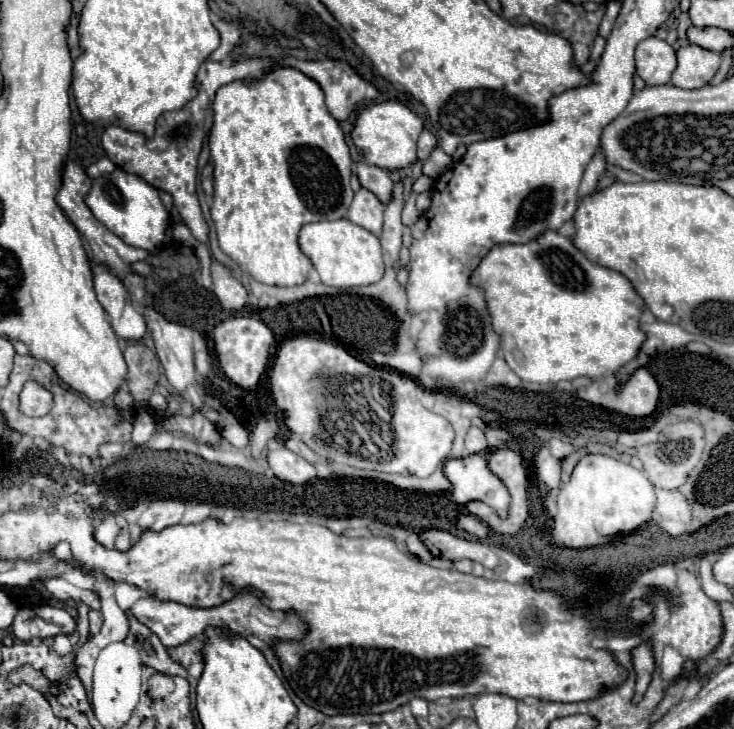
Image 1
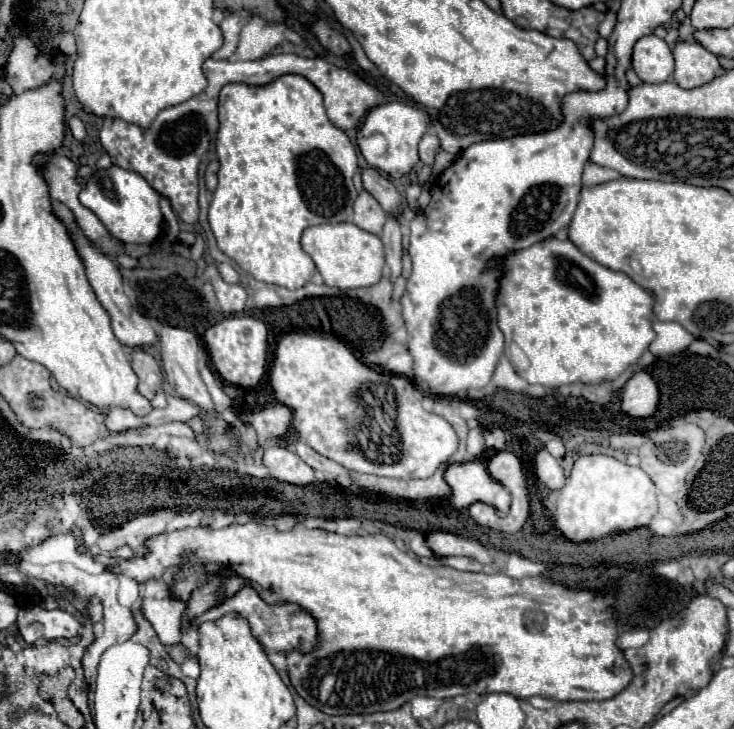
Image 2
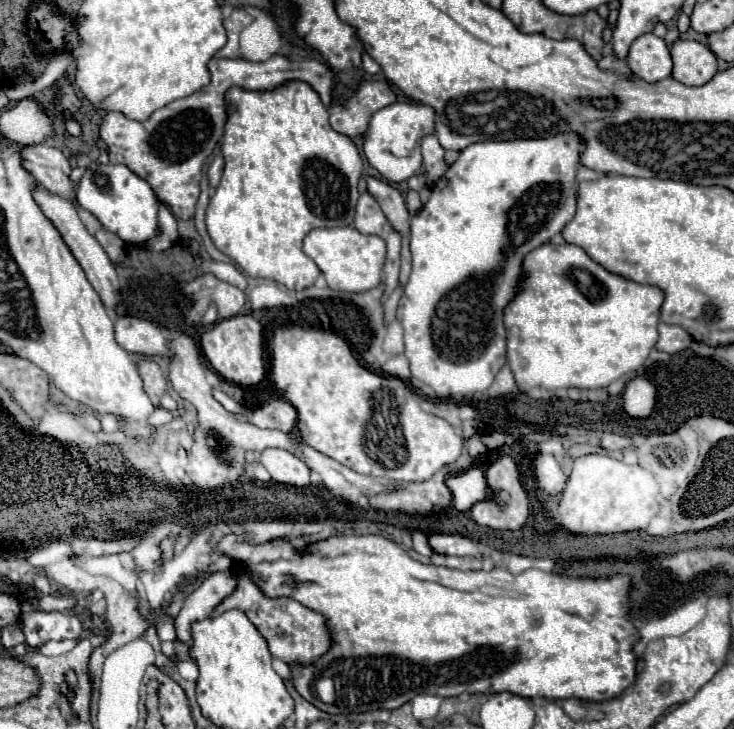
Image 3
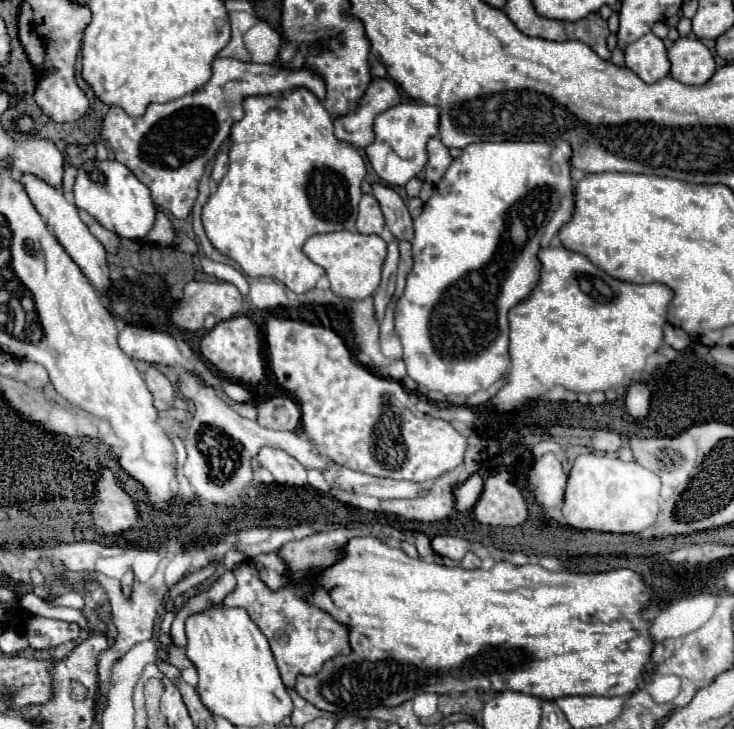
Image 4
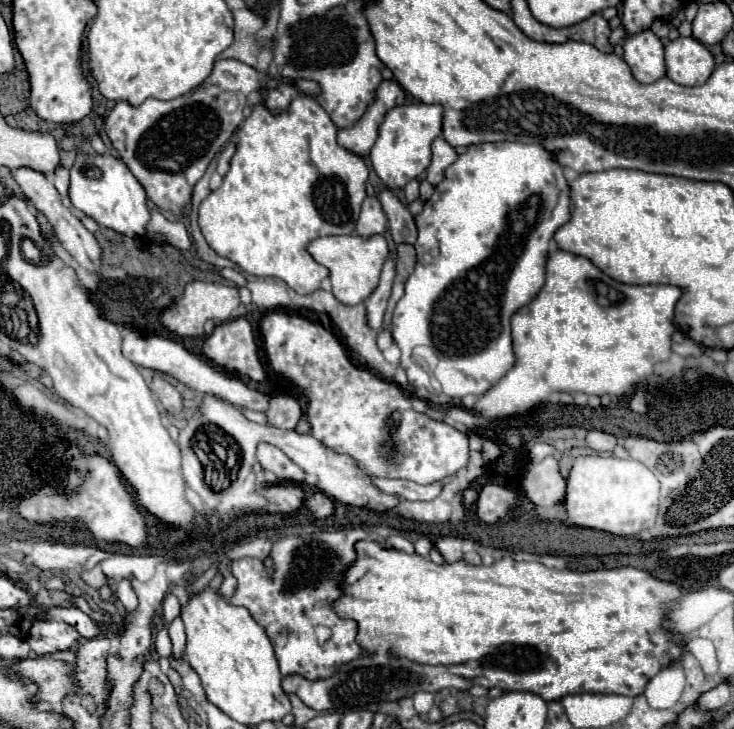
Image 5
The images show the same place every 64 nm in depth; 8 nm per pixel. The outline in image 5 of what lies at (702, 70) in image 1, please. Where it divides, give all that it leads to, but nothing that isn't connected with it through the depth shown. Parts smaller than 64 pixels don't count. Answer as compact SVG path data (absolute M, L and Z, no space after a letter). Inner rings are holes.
M676 38L666 46L666 76L682 86L698 86L714 70L710 50L696 38Z

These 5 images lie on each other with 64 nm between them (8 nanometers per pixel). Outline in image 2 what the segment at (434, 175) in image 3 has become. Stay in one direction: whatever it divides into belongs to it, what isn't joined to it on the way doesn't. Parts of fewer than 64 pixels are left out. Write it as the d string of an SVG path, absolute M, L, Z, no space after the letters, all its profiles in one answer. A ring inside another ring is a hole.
M424 134L422 140L420 140L420 162L424 164L432 164L434 162L434 156L436 156L436 150L438 150L438 138L434 134Z

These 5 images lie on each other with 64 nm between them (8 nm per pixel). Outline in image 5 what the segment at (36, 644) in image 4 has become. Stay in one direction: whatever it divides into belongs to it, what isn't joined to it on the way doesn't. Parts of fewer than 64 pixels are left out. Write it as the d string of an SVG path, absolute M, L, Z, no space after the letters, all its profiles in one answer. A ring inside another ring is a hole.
M36 620L30 628L28 644L38 656L46 656L58 650L68 650L80 634L76 632L74 626L66 622L56 622L56 620Z

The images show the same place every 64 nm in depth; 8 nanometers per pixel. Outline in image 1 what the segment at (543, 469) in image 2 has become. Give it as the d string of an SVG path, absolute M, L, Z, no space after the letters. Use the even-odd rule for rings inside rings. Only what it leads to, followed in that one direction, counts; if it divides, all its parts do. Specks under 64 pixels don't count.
M542 446L534 460L536 460L536 476L548 488L558 488L560 486L560 460L552 456L550 448Z

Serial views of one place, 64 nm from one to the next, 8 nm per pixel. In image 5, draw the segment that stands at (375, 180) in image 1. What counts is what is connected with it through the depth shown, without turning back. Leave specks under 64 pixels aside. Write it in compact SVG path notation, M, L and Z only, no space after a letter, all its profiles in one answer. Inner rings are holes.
M388 188L378 192L378 200L388 218L388 226L390 226L390 234L392 234L394 242L396 244L402 244L402 242L414 244L416 242L416 224L414 224L410 210Z

